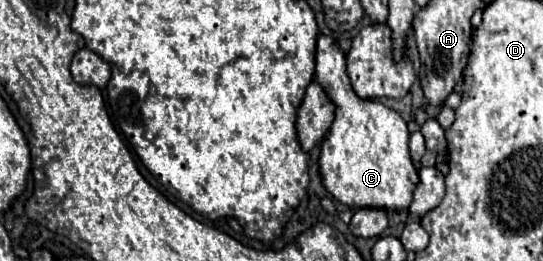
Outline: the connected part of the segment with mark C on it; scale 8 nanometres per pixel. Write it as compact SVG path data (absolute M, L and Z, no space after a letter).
M319 35L315 53L314 81L334 103L334 121L320 145L320 177L336 201L350 207L408 209L418 183L418 173L408 151L406 121L374 99L358 97L348 81L344 53L327 35Z

